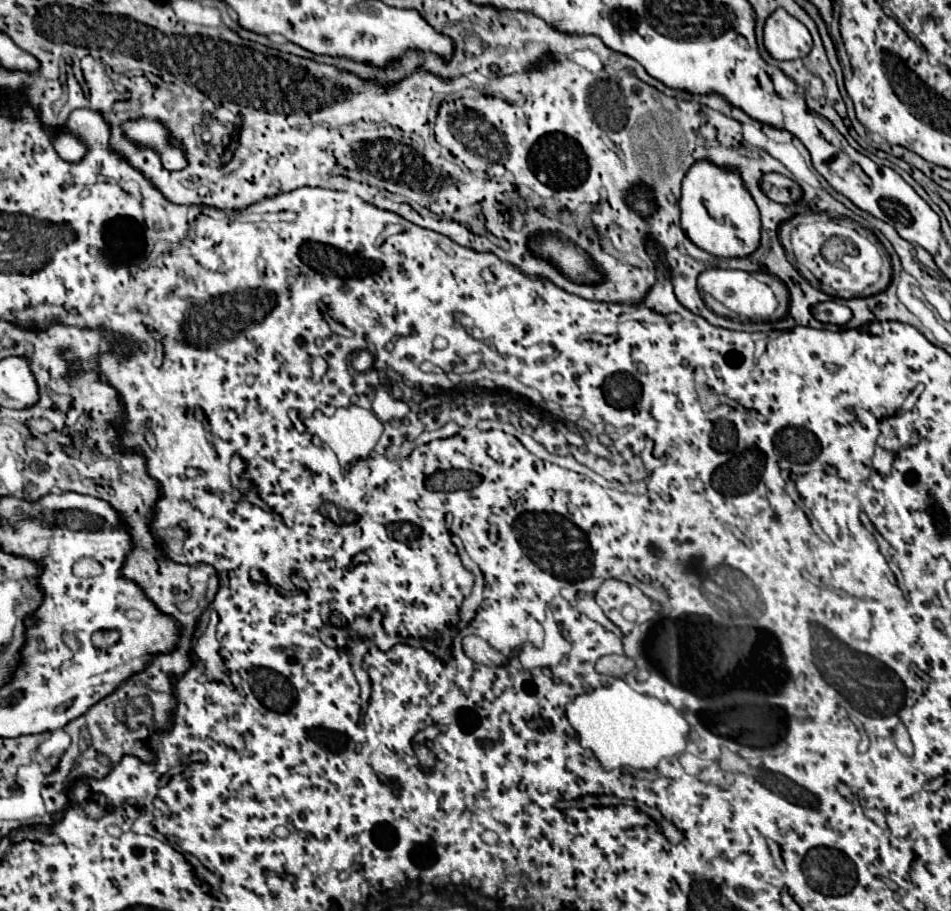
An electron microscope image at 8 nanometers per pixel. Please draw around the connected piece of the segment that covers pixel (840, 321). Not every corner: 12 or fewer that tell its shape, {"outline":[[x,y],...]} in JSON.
{"outline":[[819,302],[817,320],[845,326],[851,310],[837,302]]}

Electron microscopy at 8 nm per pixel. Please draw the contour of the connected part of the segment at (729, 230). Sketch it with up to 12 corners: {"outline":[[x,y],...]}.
{"outline":[[735,172],[683,178],[685,236],[717,258],[759,246],[759,210]]}

